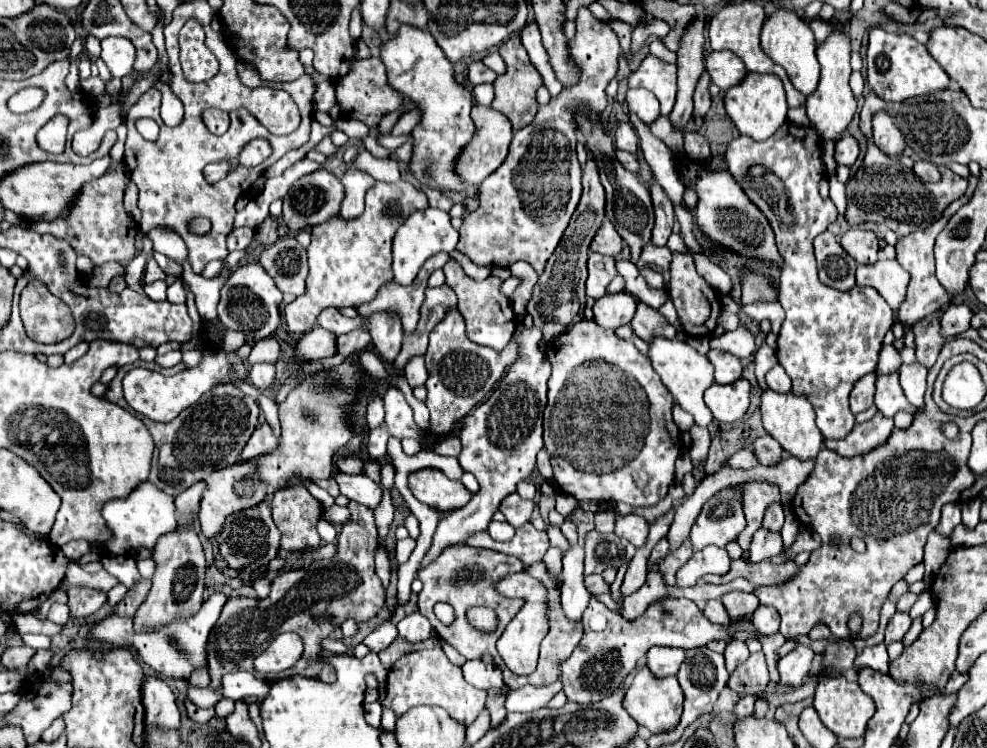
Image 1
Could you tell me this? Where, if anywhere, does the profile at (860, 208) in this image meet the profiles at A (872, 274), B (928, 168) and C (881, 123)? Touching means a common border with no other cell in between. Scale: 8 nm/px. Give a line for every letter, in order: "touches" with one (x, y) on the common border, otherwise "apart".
A: apart
B: touches (927, 181)
C: touches (880, 149)

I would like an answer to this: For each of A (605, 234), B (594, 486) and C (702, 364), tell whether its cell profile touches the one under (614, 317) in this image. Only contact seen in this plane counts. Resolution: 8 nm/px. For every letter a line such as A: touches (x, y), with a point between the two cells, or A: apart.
A: apart
B: touches (602, 326)
C: apart

